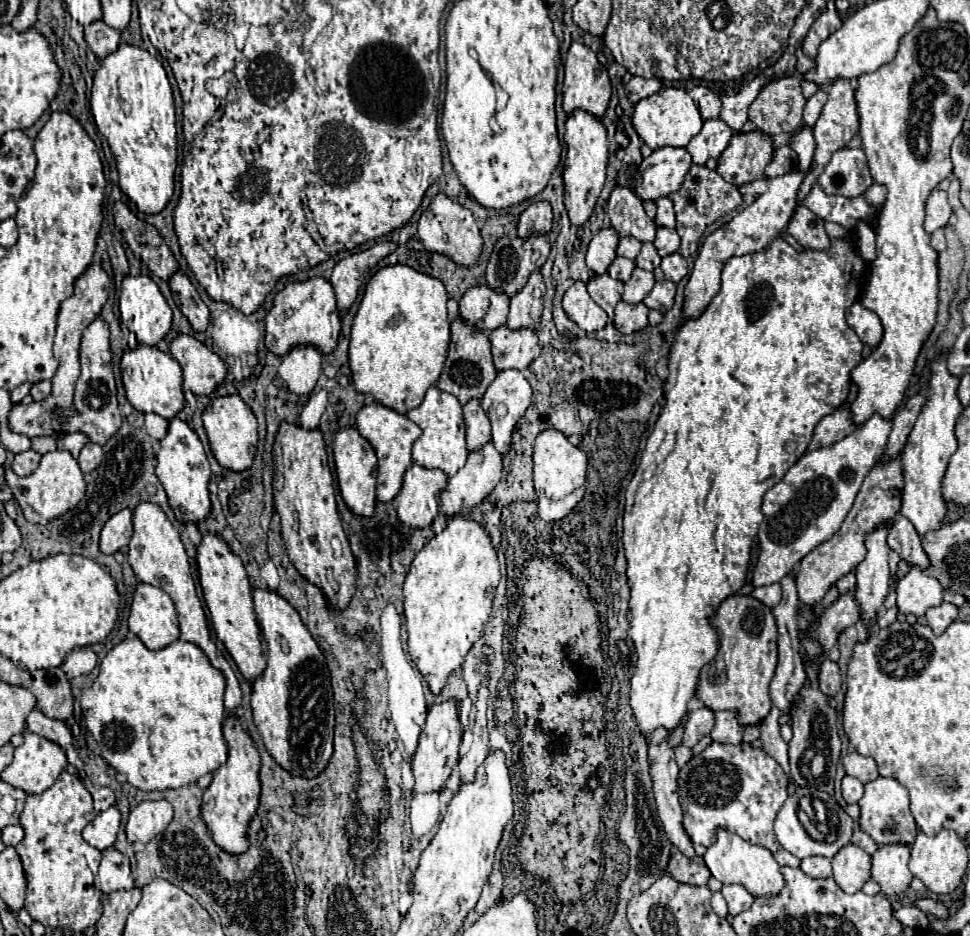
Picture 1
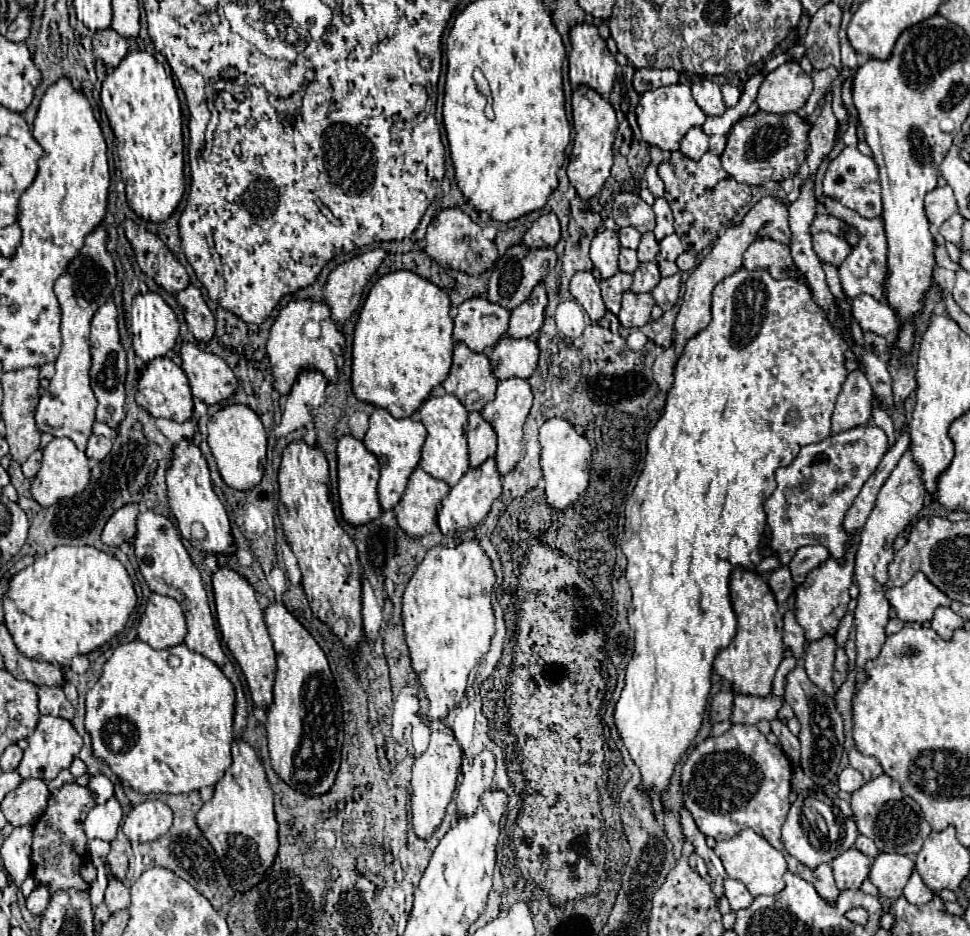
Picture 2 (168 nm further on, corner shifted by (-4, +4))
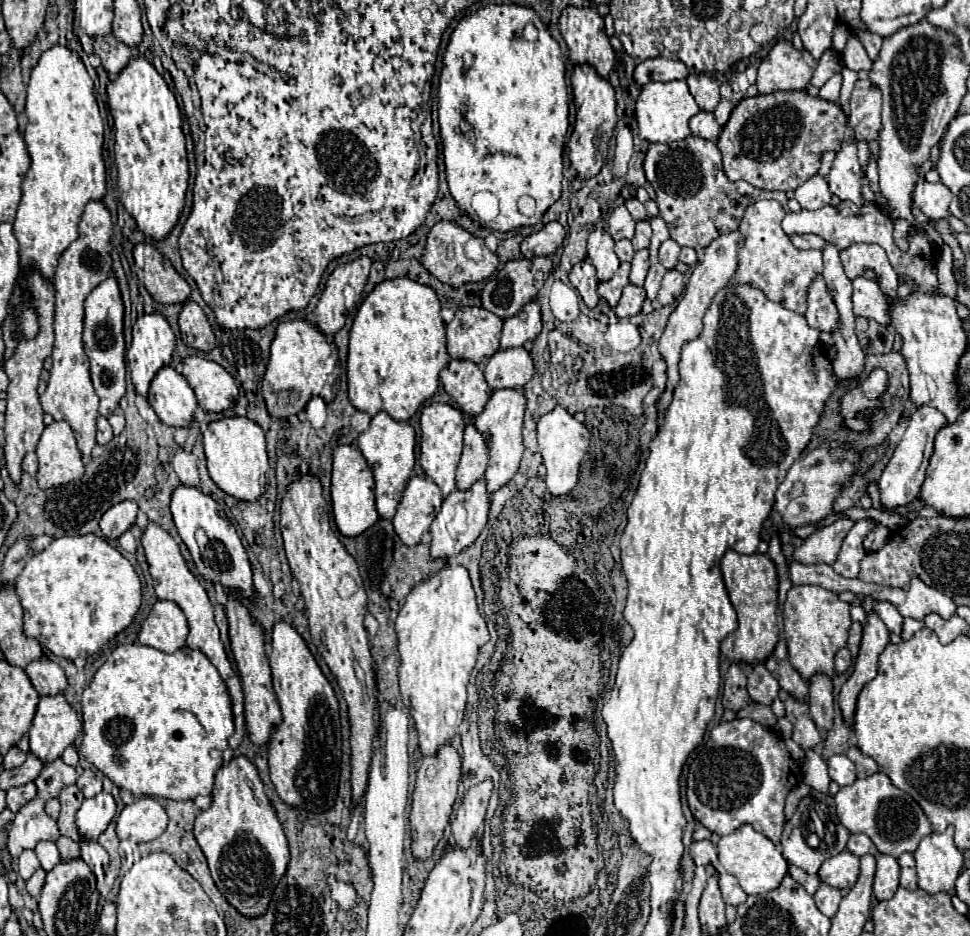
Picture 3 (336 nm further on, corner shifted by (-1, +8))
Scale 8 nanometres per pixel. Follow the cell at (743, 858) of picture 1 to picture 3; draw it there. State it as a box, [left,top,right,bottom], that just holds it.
[718,824,788,894]

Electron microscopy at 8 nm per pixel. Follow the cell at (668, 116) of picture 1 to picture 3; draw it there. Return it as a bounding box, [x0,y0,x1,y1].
[636,80,700,144]

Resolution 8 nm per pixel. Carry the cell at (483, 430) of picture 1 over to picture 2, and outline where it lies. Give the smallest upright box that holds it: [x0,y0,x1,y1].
[467,412,497,466]

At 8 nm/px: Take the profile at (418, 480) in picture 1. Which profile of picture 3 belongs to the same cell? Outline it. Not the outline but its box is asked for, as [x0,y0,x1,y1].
[392,476,442,546]

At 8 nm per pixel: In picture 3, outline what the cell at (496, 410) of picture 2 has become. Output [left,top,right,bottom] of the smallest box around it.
[474,388,526,494]

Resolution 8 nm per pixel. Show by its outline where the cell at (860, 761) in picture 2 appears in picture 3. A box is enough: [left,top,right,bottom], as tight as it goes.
[846,746,878,778]

